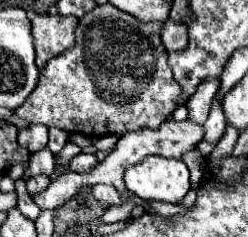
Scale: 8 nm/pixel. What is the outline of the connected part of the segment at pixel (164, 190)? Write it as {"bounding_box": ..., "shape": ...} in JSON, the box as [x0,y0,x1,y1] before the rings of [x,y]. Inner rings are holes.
{"bounding_box":[124,155,190,203],"shape":[[[152,155],[128,167],[124,183],[130,193],[144,201],[180,203],[190,191],[190,173],[180,159]]]}

